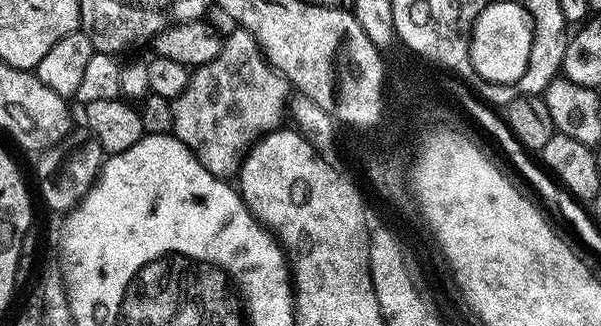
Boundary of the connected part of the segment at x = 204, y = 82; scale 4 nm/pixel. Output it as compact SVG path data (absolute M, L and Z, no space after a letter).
M233 28L233 31L229 35L224 35L221 43L221 50L214 58L203 63L201 66L196 67L188 75L188 82L183 88L180 95L172 99L171 102L171 133L174 138L178 138L185 147L195 155L196 158L203 164L203 168L207 168L207 172L211 172L216 178L223 178L226 180L232 179L240 171L241 163L245 160L245 155L252 150L253 146L256 145L261 138L264 138L266 134L270 134L273 130L282 129L284 120L287 118L287 107L291 102L291 87L286 82L283 75L278 74L268 62L265 61L265 55L261 53L261 47L257 45L257 41L247 33L246 30L240 28Z

